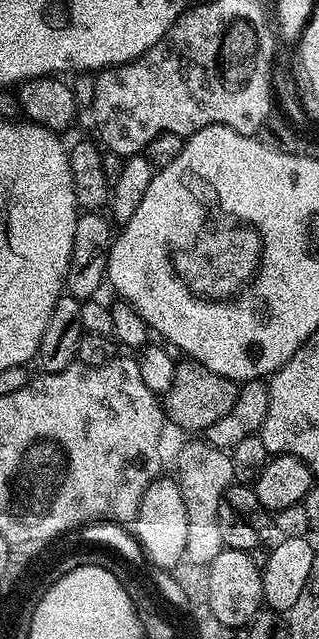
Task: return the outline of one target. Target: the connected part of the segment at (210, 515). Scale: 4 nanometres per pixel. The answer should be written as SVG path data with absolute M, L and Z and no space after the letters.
M194 438L191 444L182 448L178 456L178 473L176 479L180 490L184 494L184 510L188 510L188 546L184 560L195 563L200 568L206 568L216 554L223 550L220 538L220 522L218 511L224 490L235 483L230 452L224 448L217 448L207 444L205 439Z

